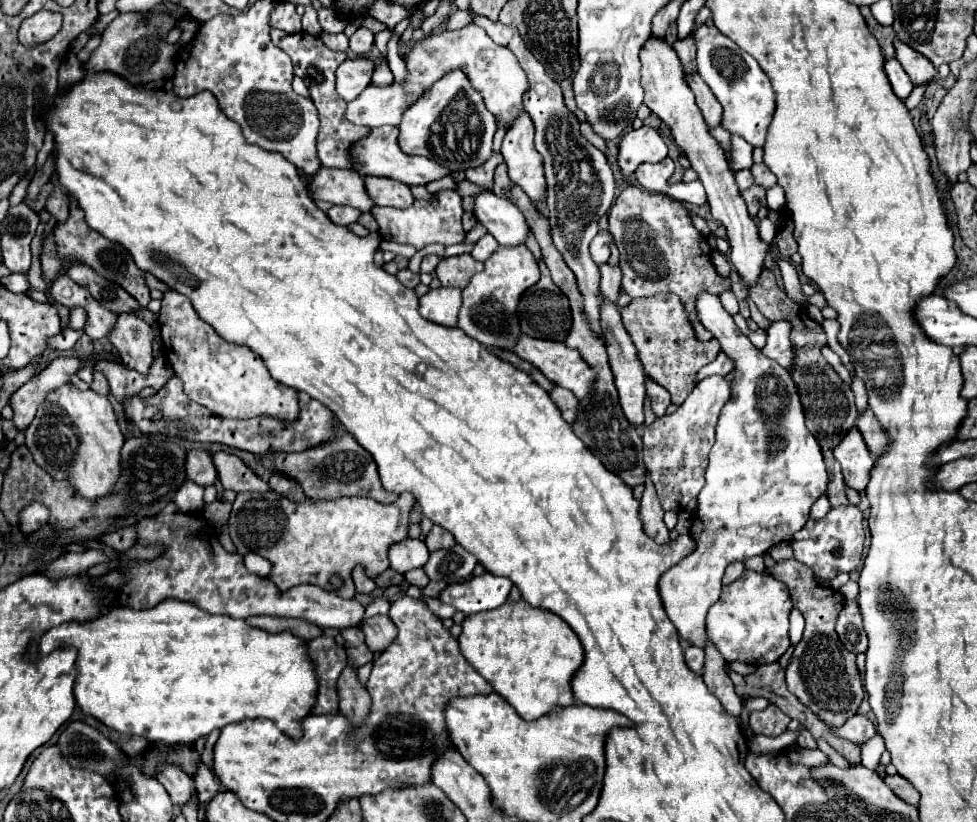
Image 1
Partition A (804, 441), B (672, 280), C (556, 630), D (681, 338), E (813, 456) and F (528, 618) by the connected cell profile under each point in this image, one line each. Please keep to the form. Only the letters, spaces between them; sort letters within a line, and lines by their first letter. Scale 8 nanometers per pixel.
A E
B
C F
D

